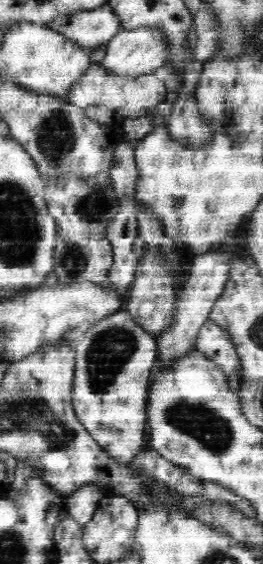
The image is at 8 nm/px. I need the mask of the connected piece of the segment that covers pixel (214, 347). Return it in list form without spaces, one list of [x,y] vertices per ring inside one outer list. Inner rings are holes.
[[[208,320],[200,328],[196,348],[199,353],[218,364],[224,373],[234,375],[242,370],[236,345],[232,342],[230,333],[214,321]]]

